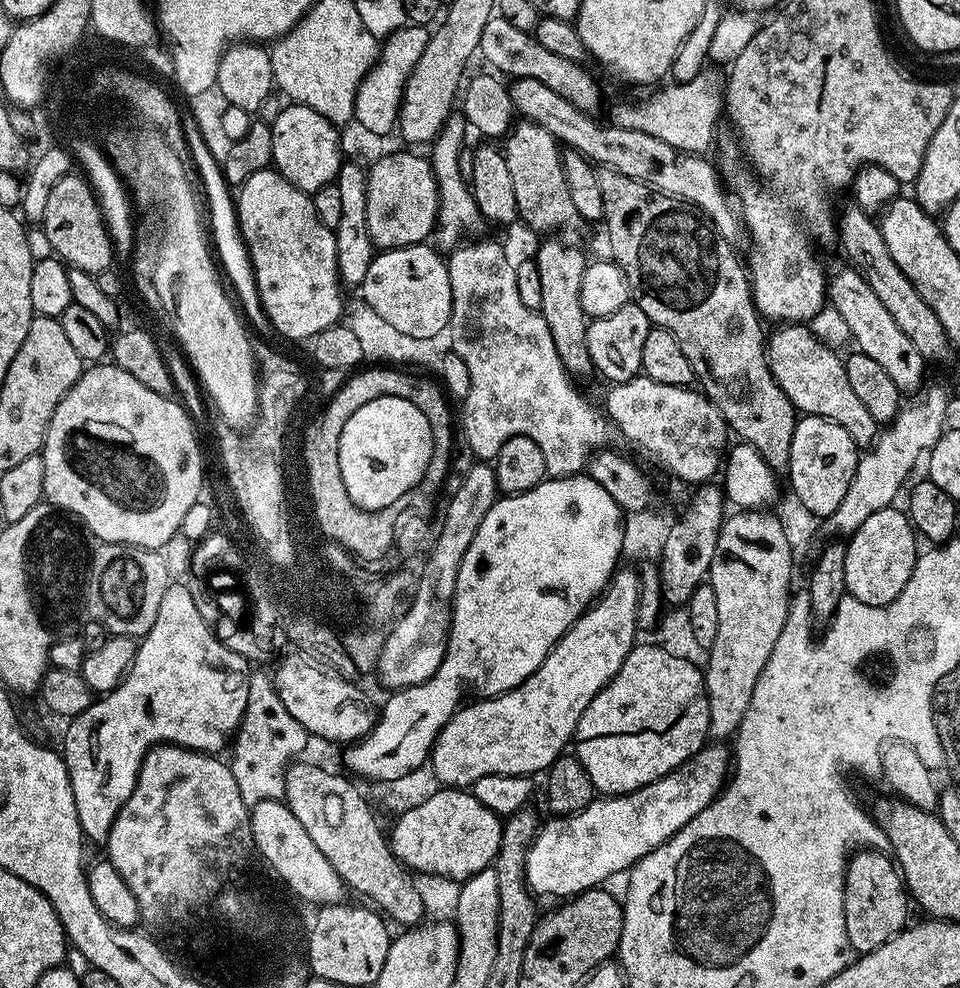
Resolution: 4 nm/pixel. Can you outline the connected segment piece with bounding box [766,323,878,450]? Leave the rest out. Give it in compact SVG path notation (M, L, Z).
M785 323L777 332L767 337L766 355L774 374L774 382L782 386L786 398L795 406L797 413L806 416L825 416L830 422L842 426L855 442L857 449L872 447L878 435L878 425L870 413L854 395L850 378L846 378L844 360L836 357L803 323Z

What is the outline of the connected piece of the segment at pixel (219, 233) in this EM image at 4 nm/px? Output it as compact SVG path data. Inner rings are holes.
M186 108L180 113L181 126L183 127L183 133L185 140L188 144L188 148L192 156L193 169L197 170L202 186L204 188L204 194L208 202L208 208L206 204L206 210L210 212L210 218L208 217L208 224L210 227L210 236L212 244L223 273L227 278L227 281L233 284L236 292L241 311L247 318L251 329L259 333L257 334L261 339L270 340L271 337L277 335L277 330L270 322L268 316L265 313L264 308L261 306L260 295L257 292L256 277L253 274L252 261L248 256L248 250L244 244L244 238L240 233L239 220L236 216L236 207L234 196L231 187L225 182L225 176L221 163L212 156L212 152L206 146L204 138L198 128L198 124L194 118L194 114Z

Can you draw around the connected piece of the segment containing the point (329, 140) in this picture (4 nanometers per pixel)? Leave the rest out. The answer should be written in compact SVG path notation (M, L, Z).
M288 102L271 123L274 134L272 163L298 190L306 193L322 190L322 186L333 183L340 173L342 153L337 125L323 117L308 105Z

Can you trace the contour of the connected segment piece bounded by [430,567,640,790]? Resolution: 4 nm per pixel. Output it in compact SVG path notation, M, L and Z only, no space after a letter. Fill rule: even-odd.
M623 568L612 573L608 587L573 622L570 630L566 630L564 637L553 646L552 653L545 658L542 666L538 666L538 670L534 670L534 674L530 674L530 678L500 696L472 702L476 704L465 703L444 721L430 753L431 770L443 787L468 790L474 782L478 782L478 778L486 778L486 774L531 777L532 772L543 773L567 749L564 747L573 743L578 722L582 714L586 714L586 706L590 706L598 690L605 688L614 674L618 674L622 662L638 640L636 615L640 606L640 577L635 571Z

